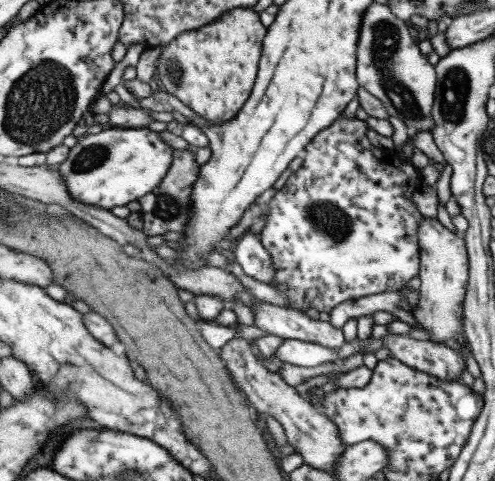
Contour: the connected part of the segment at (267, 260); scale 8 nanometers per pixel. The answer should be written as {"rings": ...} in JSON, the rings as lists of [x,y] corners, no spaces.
{"rings":[[[247,230],[235,248],[235,259],[247,276],[272,284],[275,276],[272,258],[254,233]]]}

